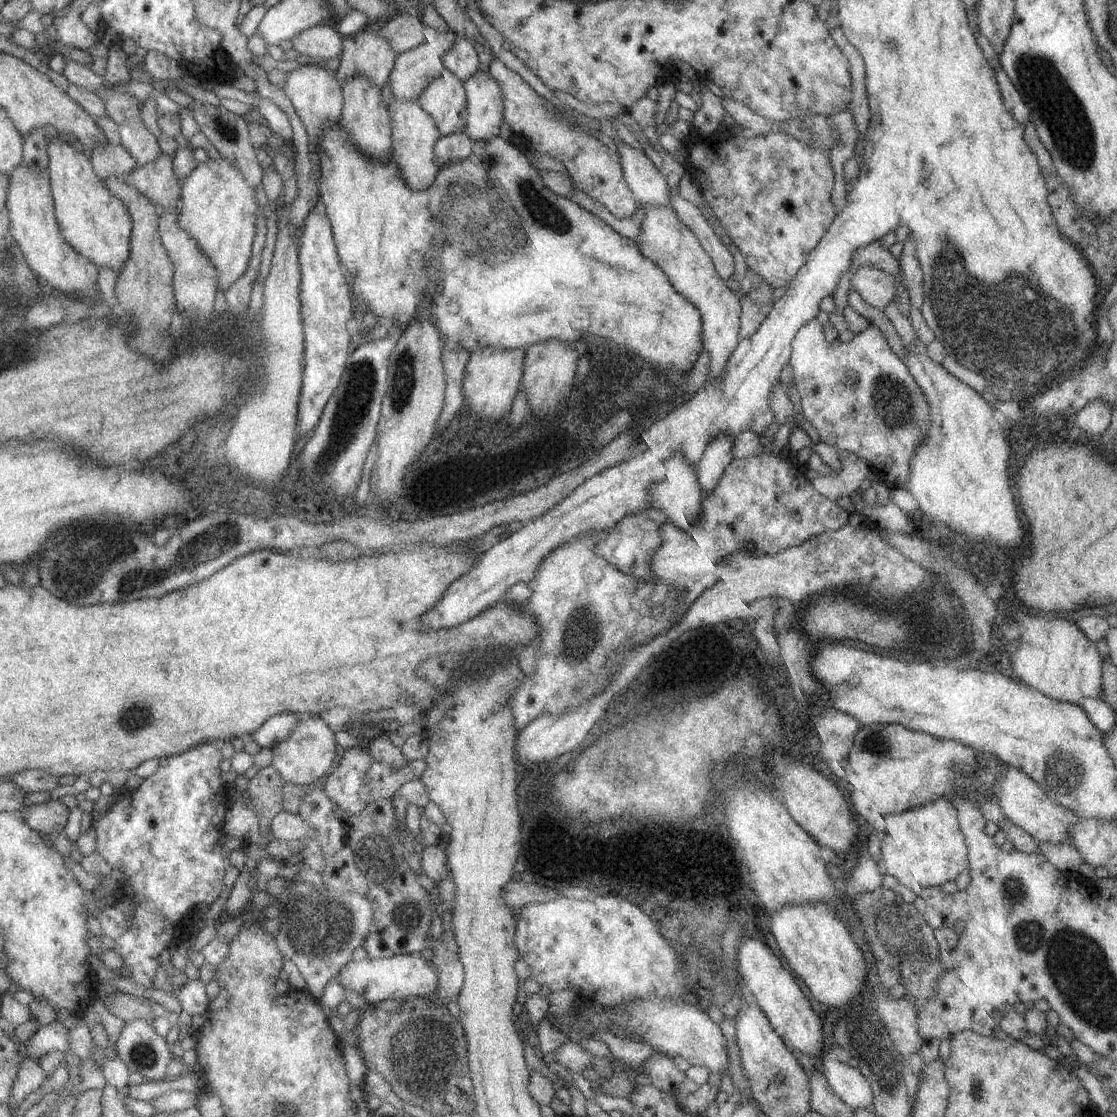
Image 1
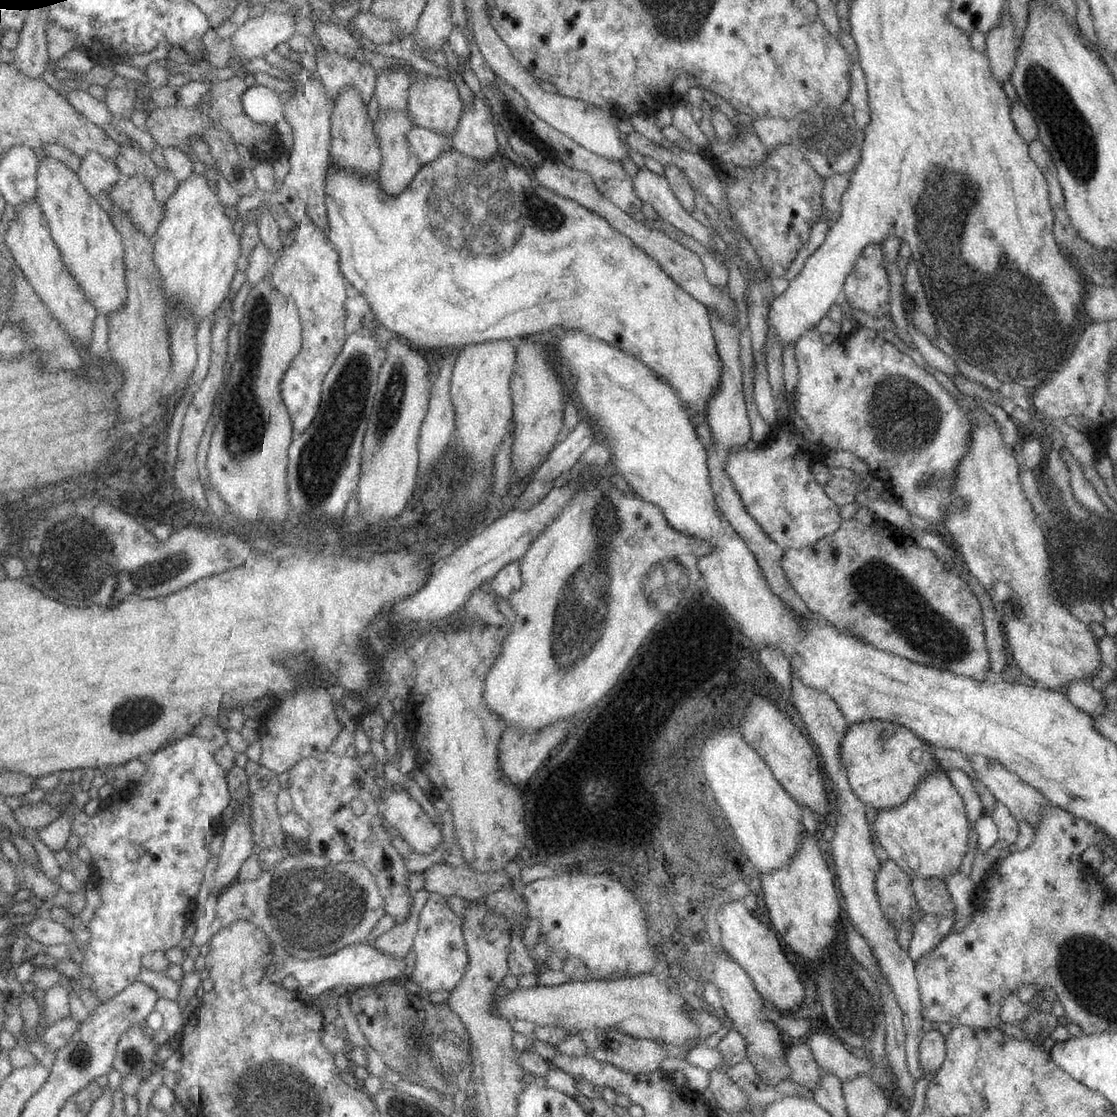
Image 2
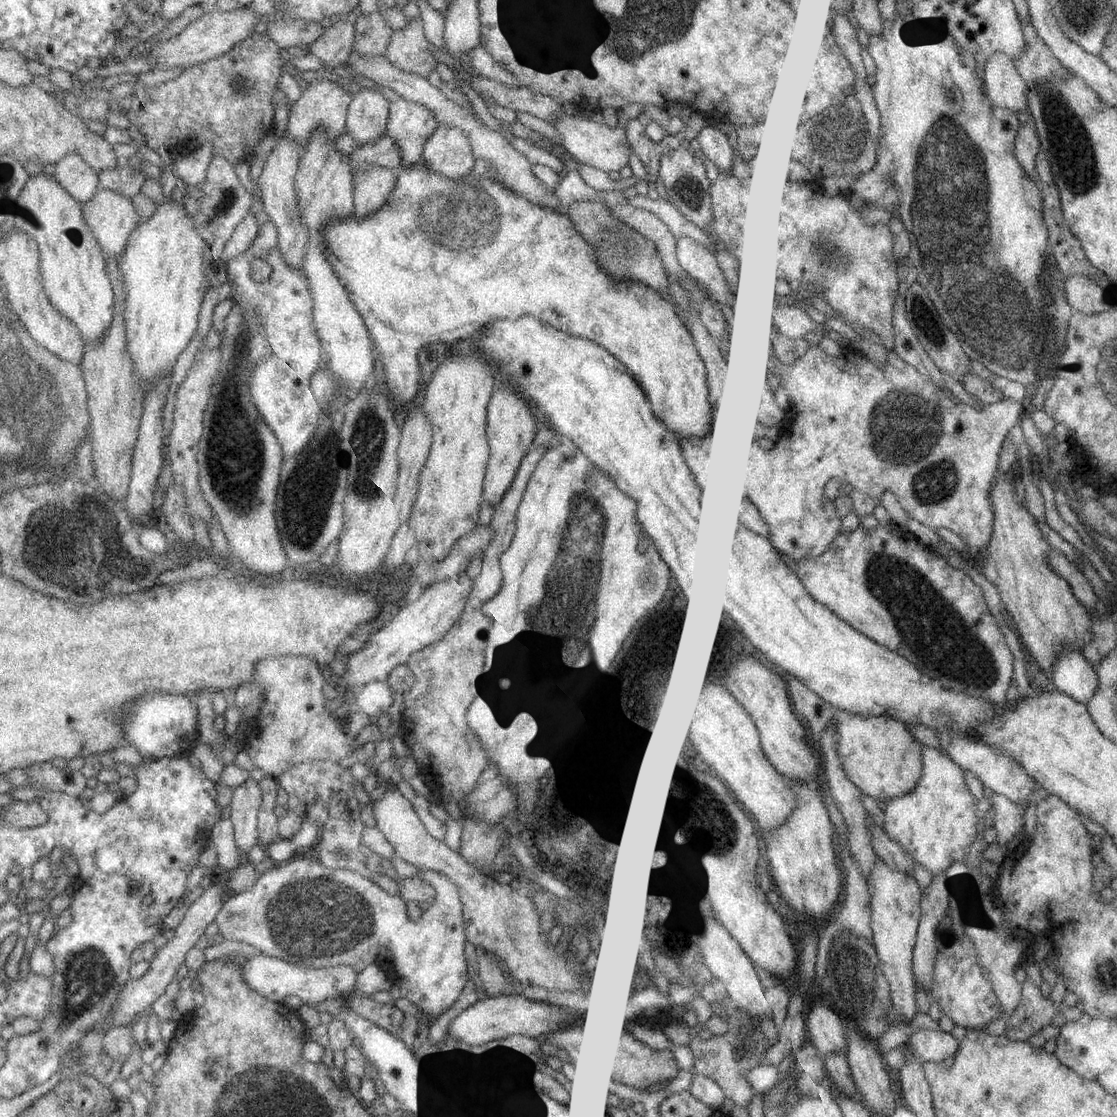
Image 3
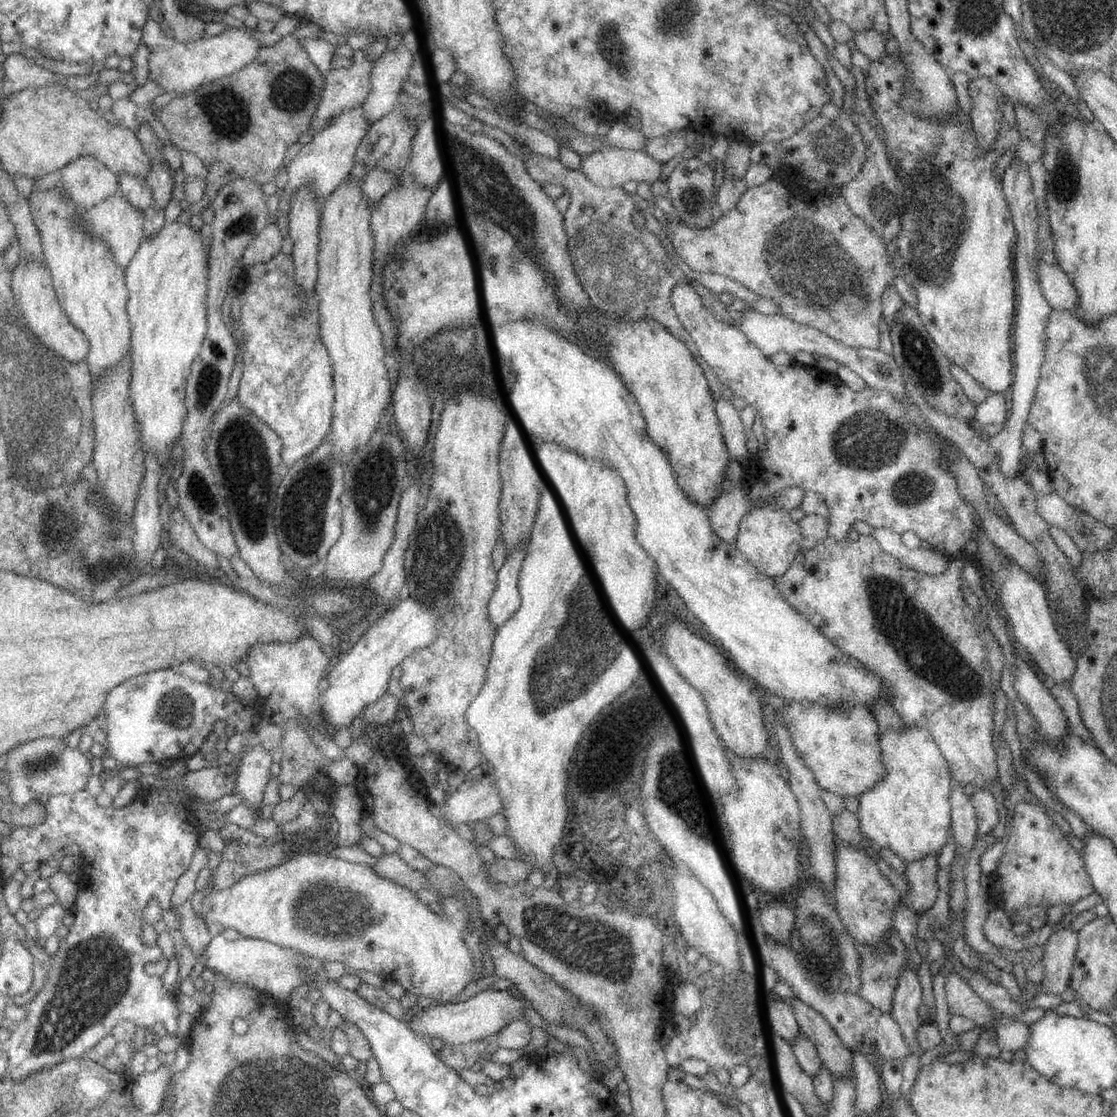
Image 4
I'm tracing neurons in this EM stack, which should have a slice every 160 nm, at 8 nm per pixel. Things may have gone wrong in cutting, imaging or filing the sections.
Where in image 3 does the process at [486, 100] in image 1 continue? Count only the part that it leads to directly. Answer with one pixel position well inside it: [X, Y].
[447, 151]

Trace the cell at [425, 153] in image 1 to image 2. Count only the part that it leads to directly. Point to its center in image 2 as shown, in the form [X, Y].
[399, 165]

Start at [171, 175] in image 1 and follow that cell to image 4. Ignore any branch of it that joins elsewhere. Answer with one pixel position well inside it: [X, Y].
[117, 220]

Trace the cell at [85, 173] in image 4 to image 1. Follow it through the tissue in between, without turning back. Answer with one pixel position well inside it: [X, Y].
[115, 160]

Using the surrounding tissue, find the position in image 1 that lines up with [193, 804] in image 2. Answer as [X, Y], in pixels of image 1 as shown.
[198, 803]

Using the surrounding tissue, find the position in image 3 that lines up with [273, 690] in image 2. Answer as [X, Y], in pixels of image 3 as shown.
[268, 704]

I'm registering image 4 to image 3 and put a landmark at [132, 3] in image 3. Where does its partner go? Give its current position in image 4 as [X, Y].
[167, 9]

